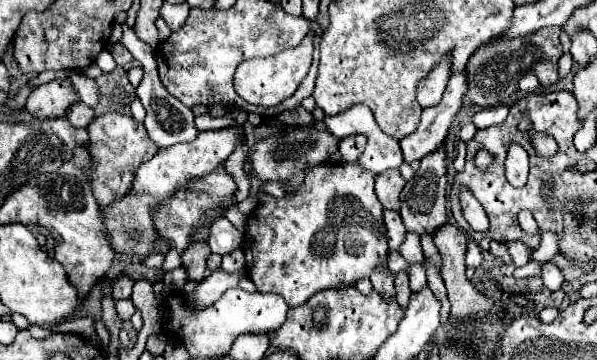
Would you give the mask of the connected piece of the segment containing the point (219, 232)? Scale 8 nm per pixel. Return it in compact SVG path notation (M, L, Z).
M219 217L213 221L211 237L209 237L209 245L213 253L225 255L241 248L242 244L243 234L237 227L233 227L233 223L227 217Z

